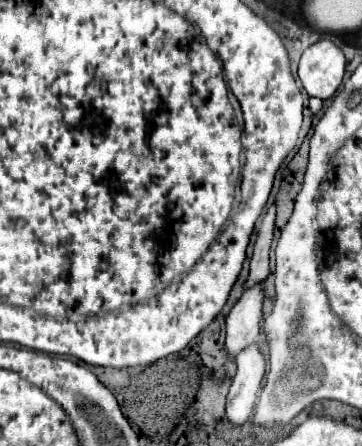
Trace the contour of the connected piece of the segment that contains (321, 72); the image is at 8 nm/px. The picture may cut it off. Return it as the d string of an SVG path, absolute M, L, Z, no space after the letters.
M328 39L310 45L298 65L298 77L310 97L328 99L342 83L346 69L344 53Z

